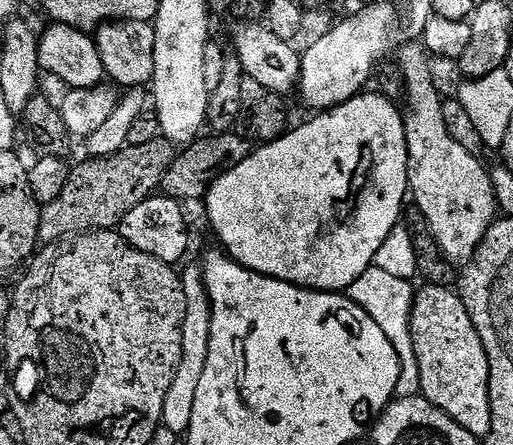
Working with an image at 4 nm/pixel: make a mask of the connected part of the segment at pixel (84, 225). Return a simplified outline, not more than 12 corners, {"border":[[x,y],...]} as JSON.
{"border":[[161,136],[73,165],[40,242],[119,227],[161,189]]}

